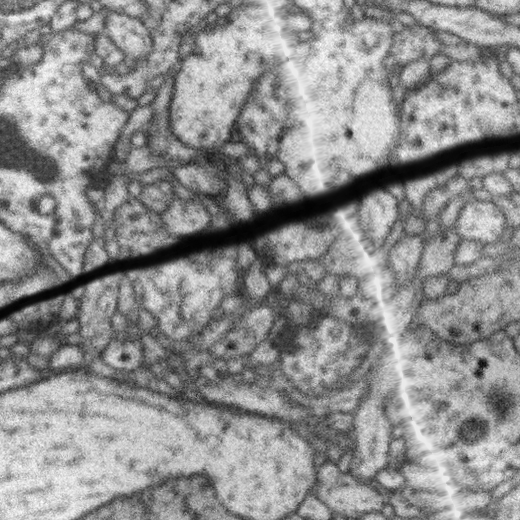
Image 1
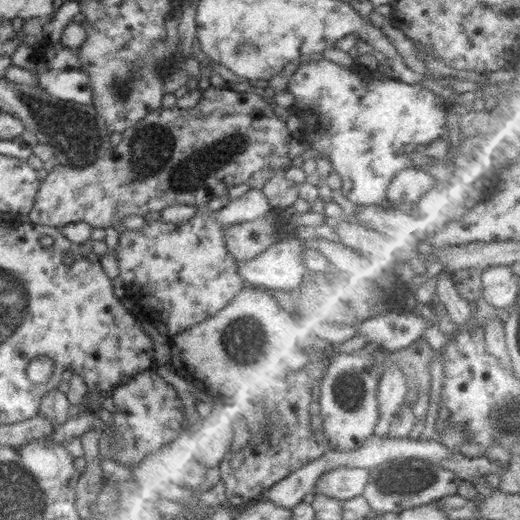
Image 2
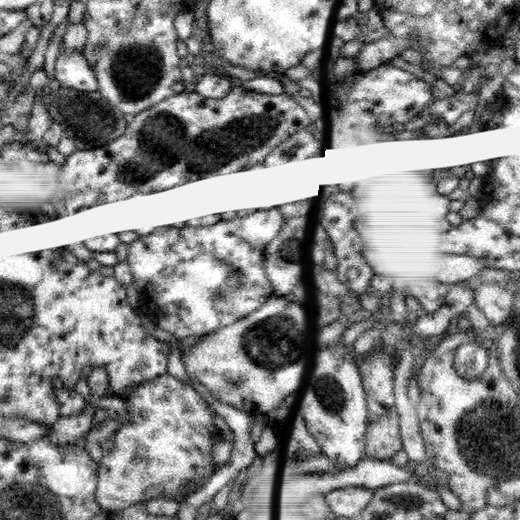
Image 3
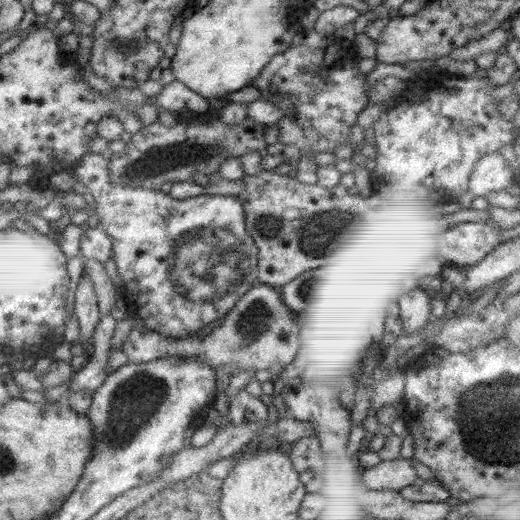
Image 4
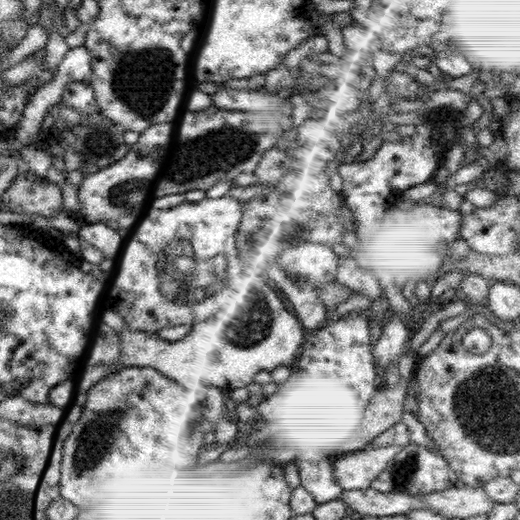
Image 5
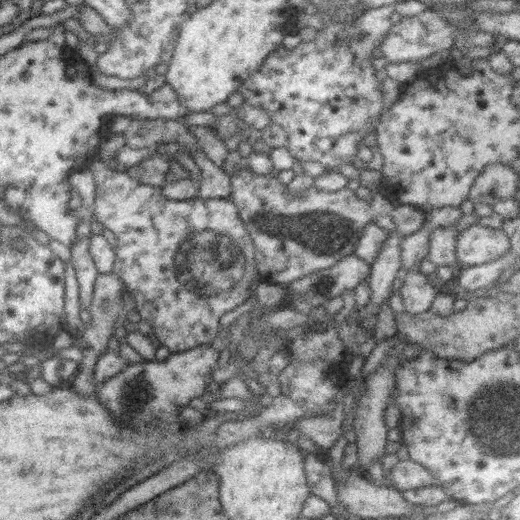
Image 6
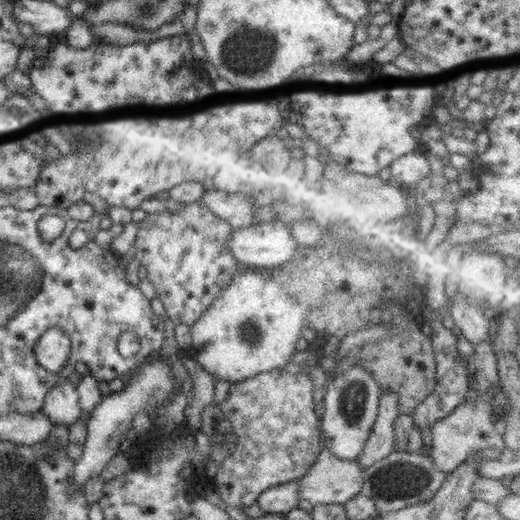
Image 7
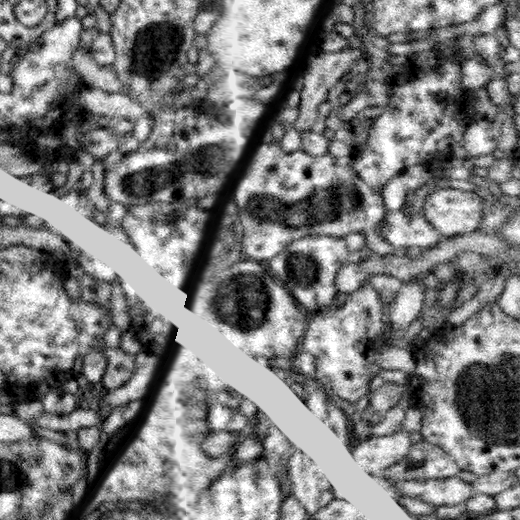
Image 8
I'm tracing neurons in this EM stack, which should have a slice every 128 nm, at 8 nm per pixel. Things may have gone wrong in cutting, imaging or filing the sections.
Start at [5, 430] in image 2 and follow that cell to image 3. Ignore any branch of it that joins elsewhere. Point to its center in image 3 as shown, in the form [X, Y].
[66, 430]

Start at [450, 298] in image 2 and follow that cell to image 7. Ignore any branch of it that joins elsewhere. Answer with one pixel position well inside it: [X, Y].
[468, 319]

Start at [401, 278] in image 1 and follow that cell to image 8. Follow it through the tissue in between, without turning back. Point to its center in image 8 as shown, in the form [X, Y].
[408, 306]

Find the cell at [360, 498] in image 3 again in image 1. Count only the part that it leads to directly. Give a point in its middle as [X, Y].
[416, 478]

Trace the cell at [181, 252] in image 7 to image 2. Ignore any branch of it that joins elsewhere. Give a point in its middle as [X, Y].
[178, 274]

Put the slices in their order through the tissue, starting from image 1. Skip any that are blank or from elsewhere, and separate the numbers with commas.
1, 6, 4, 8, 5, 3, 2, 7

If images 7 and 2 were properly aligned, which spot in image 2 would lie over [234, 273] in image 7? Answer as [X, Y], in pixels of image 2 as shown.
[225, 289]

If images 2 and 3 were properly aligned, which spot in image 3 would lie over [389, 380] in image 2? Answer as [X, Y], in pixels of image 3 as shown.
[373, 395]

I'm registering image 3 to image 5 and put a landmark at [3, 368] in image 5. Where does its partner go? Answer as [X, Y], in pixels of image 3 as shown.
[5, 368]

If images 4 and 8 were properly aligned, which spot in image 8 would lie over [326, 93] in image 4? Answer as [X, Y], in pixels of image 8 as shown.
[315, 63]

